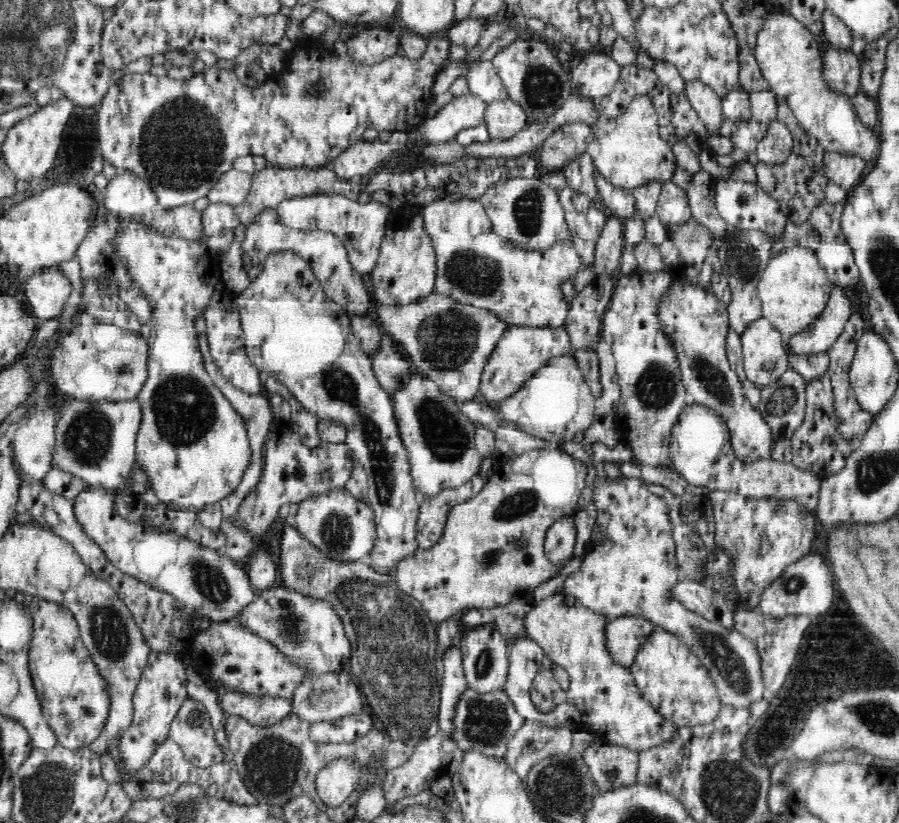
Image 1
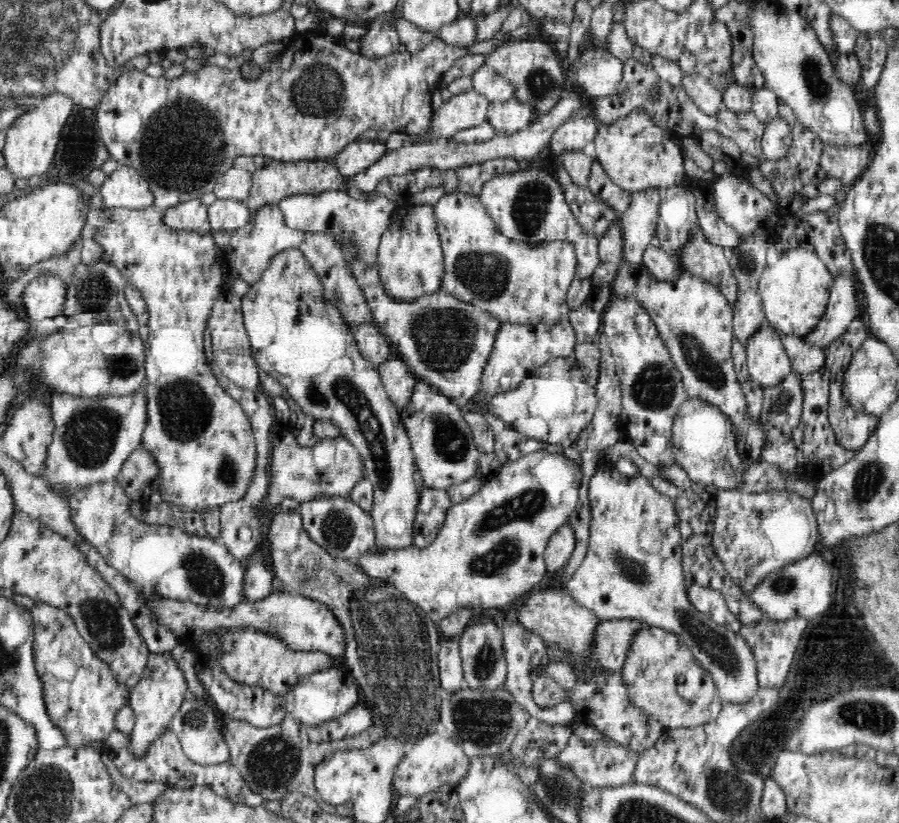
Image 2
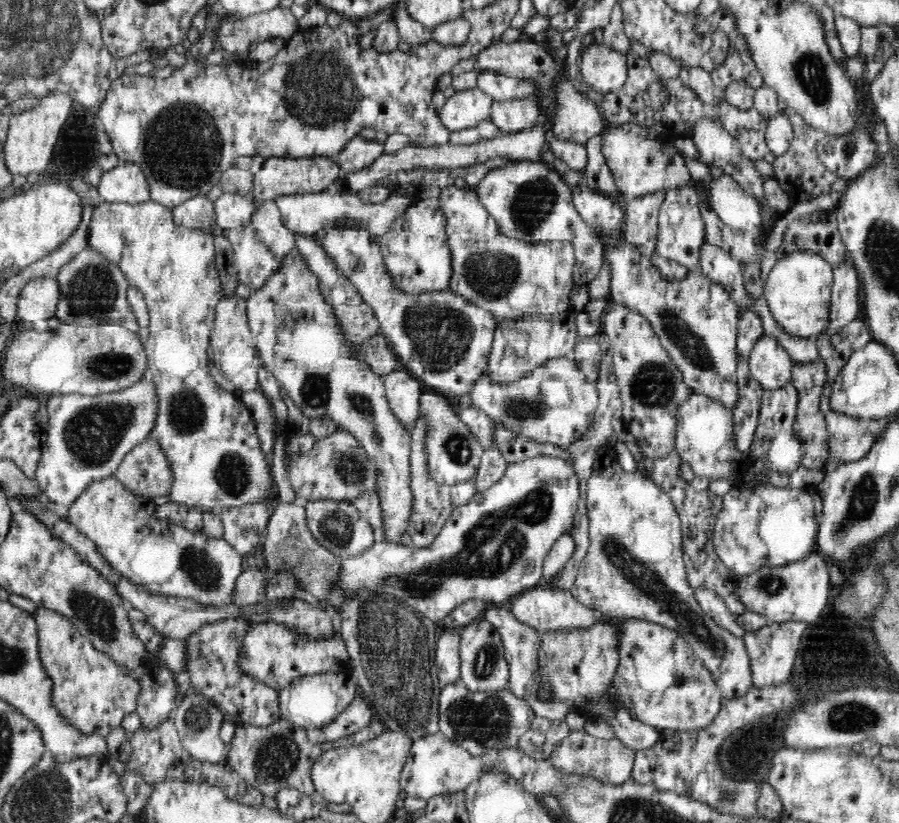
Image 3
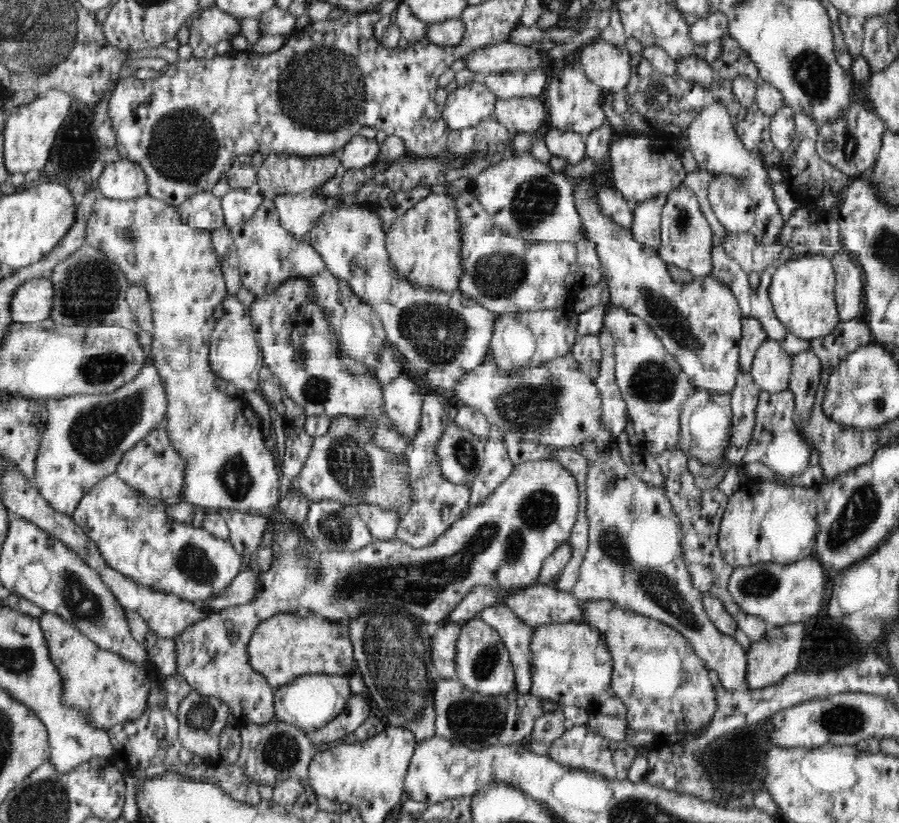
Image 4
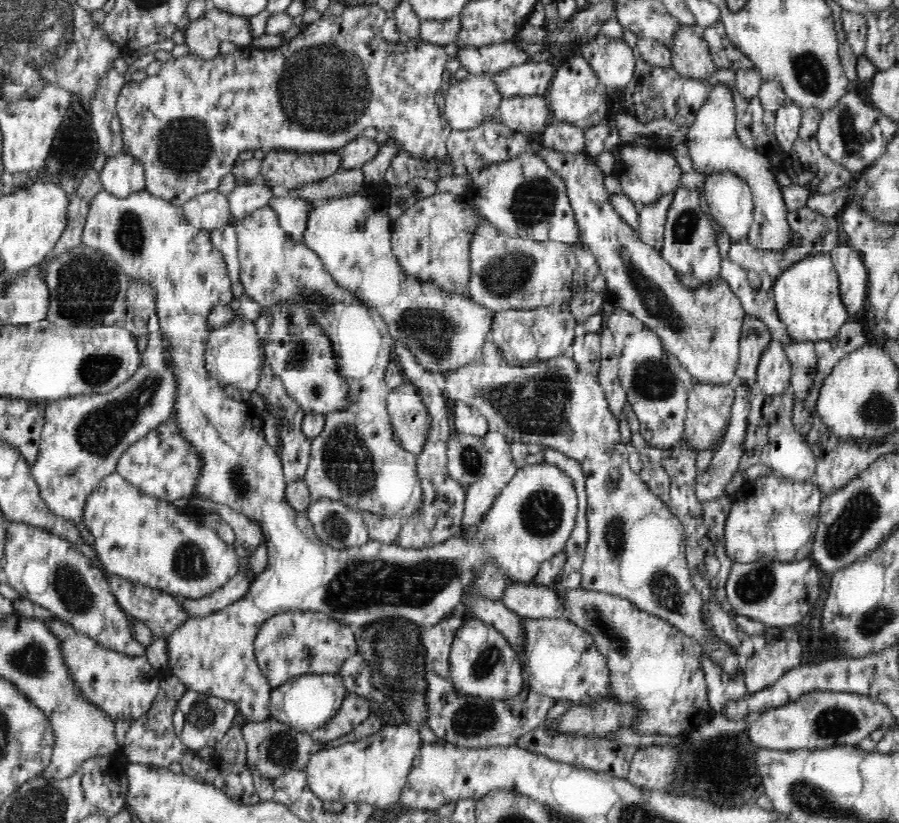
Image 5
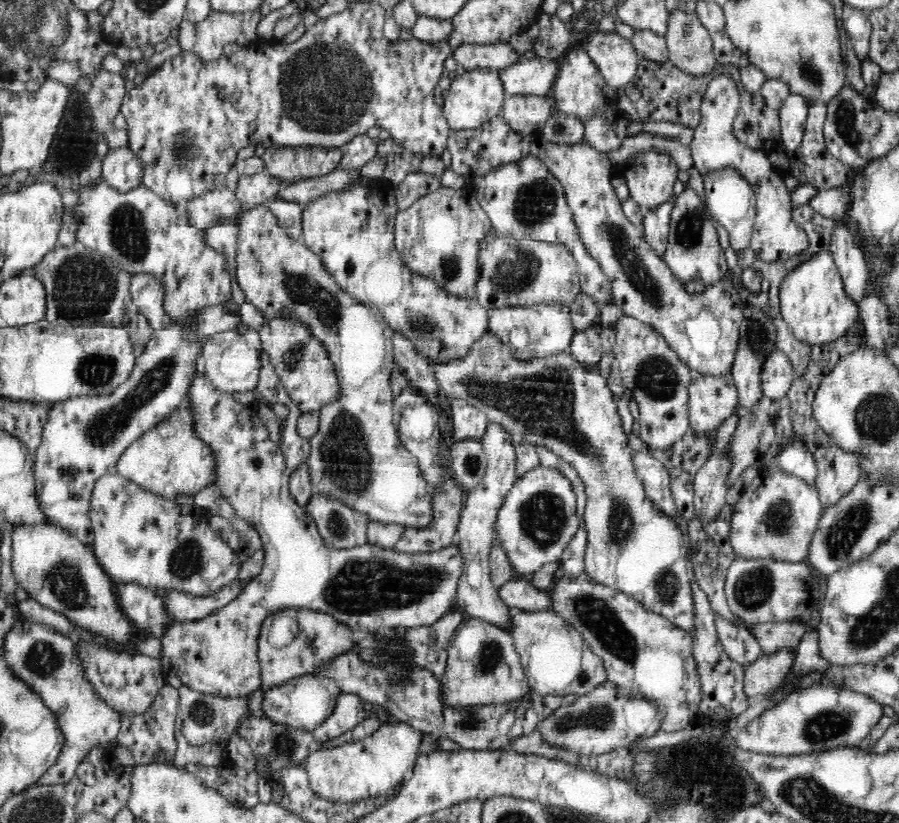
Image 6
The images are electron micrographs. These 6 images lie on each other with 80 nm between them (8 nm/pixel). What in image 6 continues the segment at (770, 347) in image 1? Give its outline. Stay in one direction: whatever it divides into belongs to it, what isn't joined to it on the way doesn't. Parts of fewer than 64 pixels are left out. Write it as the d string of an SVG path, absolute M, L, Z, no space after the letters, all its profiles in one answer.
M775 349L764 362L760 376L763 396L778 401L787 396L795 372L788 356Z

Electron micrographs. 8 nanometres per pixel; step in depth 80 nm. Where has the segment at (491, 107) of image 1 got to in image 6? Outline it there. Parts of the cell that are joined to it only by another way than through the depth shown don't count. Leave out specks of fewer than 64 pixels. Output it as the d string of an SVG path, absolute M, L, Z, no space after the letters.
M511 95L504 101L501 115L514 131L532 136L542 132L554 111L550 95Z

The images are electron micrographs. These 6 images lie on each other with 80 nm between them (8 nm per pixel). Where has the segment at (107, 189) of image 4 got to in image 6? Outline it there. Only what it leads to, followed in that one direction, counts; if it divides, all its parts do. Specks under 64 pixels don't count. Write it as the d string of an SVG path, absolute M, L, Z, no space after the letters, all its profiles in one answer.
M127 146L112 148L104 156L101 176L119 192L128 192L129 189L142 185L142 160Z

